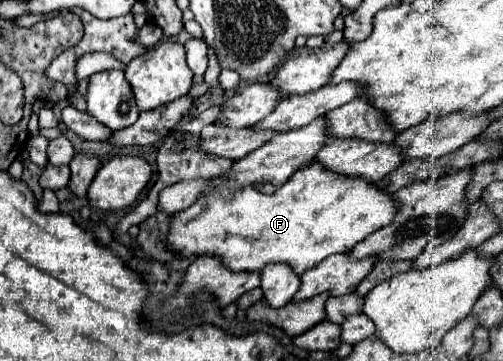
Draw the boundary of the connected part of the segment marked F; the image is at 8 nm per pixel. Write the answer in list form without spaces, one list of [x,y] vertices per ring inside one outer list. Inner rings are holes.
[[[324,117],[312,121],[306,127],[274,135],[268,143],[264,143],[256,151],[234,161],[230,173],[227,172],[212,179],[200,197],[196,199],[196,203],[190,205],[190,209],[184,209],[184,211],[172,215],[166,249],[172,249],[172,253],[182,255],[182,257],[214,255],[214,257],[222,259],[224,265],[234,273],[262,271],[268,263],[286,263],[294,269],[294,273],[302,275],[304,271],[316,267],[328,255],[346,253],[356,243],[360,243],[364,237],[368,237],[370,233],[378,231],[380,227],[390,225],[398,207],[388,193],[376,189],[374,183],[368,183],[366,179],[340,177],[336,173],[324,171],[320,165],[308,165],[314,159],[314,155],[328,141],[326,125],[322,121],[324,121]],[[284,181],[286,181],[286,185],[278,187],[272,195],[260,192],[255,186],[256,183],[278,185]]]

